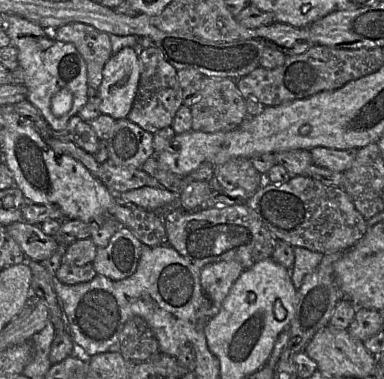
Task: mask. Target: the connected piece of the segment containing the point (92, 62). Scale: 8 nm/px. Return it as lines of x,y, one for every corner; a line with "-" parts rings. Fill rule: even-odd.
69,23
49,29
53,38
73,44
87,67
88,86
98,89
106,62
112,56
109,34
83,23

